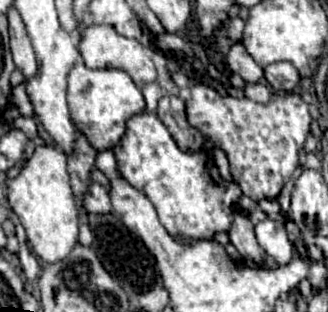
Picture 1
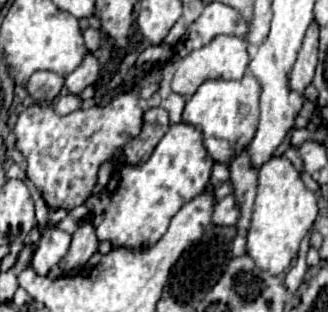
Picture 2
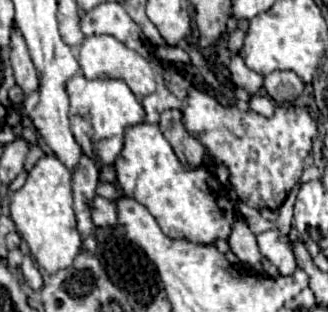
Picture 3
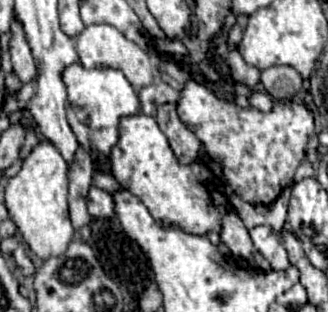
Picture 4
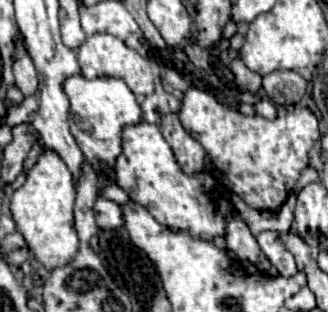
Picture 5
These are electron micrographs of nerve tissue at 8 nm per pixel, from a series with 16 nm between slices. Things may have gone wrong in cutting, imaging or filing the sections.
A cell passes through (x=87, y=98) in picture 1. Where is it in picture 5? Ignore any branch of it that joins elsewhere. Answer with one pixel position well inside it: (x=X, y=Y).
(x=100, y=108)

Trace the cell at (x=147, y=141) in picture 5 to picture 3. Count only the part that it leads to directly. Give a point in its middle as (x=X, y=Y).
(x=189, y=202)

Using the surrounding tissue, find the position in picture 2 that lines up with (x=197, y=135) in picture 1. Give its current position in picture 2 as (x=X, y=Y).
(x=129, y=146)

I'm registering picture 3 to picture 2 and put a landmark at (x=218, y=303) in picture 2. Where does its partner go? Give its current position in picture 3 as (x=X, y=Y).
(x=109, y=303)

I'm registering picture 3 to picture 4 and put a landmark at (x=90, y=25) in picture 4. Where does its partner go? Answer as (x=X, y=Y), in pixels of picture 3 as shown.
(x=91, y=35)

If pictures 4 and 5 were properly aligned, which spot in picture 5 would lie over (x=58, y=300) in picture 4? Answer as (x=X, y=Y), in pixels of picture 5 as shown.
(x=67, y=311)

